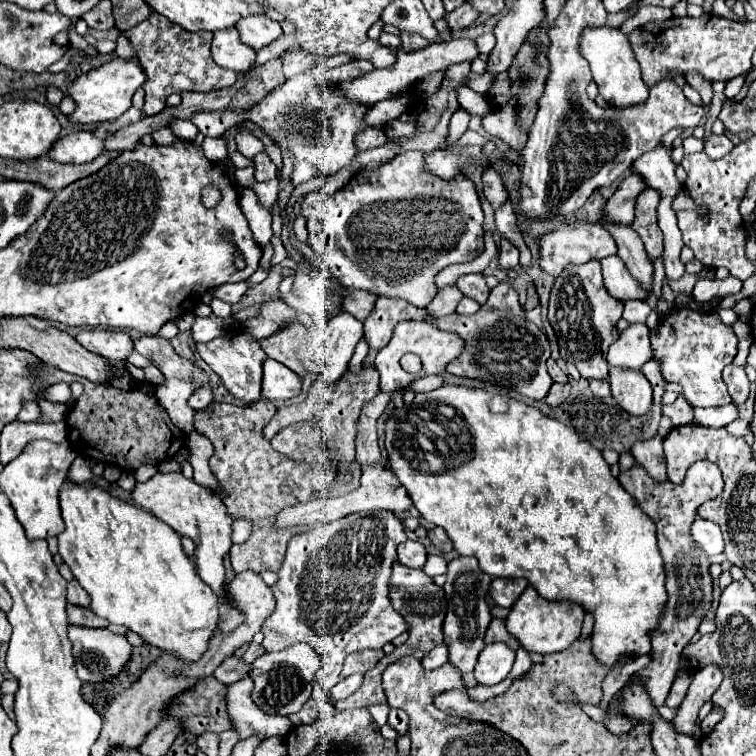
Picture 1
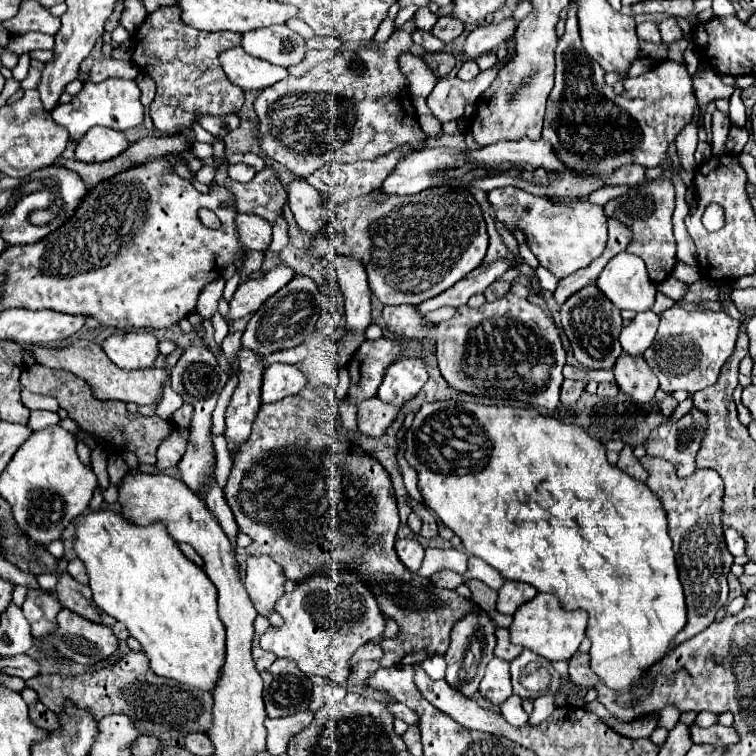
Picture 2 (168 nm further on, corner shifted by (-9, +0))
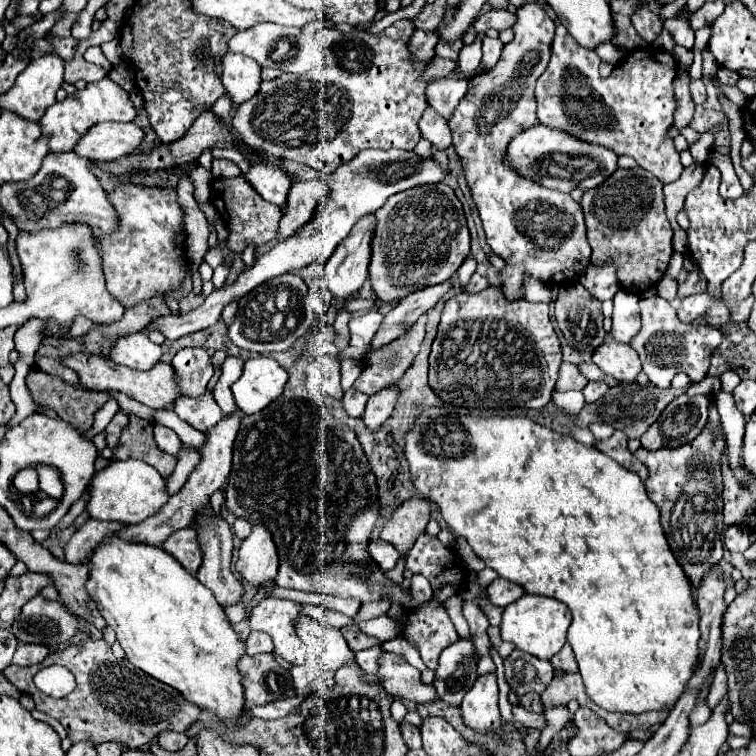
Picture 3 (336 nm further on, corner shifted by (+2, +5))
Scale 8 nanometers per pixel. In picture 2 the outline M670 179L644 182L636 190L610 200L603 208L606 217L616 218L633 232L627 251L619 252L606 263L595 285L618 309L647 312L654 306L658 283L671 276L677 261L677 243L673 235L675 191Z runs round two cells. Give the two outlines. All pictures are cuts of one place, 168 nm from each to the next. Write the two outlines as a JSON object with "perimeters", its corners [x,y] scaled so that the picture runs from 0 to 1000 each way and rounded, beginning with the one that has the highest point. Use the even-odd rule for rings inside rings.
{"perimeters":[[[[886,237],[852,241],[841,251],[807,265],[798,275],[802,287],[815,288],[837,307],[837,317],[829,332],[852,345],[856,360],[865,373],[873,374],[888,365],[896,345],[896,321],[890,311],[893,253]]],[[[819,333],[802,348],[788,378],[817,409],[856,413],[865,405],[870,374],[860,369],[849,341]]]]}

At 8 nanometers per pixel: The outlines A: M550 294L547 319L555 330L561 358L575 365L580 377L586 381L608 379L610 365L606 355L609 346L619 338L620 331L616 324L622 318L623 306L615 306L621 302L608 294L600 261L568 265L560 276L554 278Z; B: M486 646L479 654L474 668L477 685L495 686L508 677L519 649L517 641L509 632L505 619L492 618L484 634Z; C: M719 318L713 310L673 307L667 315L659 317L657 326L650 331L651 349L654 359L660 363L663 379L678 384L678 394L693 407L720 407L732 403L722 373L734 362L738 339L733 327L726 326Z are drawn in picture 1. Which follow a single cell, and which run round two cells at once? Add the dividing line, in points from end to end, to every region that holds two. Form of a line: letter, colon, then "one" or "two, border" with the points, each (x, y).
A: one
B: two, border (486, 645), (494, 641), (502, 641), (515, 651)
C: one

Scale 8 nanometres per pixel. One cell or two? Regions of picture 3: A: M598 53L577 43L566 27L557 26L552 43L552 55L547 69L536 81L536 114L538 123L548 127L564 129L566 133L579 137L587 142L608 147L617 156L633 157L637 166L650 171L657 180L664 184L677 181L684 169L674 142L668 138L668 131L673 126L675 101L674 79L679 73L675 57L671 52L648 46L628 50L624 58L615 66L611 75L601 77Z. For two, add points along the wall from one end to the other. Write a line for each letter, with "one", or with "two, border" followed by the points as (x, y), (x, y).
A: one

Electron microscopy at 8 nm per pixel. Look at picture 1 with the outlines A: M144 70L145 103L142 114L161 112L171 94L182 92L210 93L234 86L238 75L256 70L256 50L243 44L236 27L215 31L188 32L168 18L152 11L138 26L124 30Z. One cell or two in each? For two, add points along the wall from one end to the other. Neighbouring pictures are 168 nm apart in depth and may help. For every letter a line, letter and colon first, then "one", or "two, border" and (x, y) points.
A: two, border (214, 33), (209, 48), (212, 59), (221, 67), (230, 69), (238, 74)

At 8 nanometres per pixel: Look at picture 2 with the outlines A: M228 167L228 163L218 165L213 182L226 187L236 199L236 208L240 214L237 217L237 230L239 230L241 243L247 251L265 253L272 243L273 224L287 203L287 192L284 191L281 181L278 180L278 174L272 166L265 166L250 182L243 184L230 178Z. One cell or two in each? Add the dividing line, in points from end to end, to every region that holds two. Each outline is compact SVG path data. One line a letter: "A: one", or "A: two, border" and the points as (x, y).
A: two, border (240, 214), (243, 212), (256, 213), (272, 224)

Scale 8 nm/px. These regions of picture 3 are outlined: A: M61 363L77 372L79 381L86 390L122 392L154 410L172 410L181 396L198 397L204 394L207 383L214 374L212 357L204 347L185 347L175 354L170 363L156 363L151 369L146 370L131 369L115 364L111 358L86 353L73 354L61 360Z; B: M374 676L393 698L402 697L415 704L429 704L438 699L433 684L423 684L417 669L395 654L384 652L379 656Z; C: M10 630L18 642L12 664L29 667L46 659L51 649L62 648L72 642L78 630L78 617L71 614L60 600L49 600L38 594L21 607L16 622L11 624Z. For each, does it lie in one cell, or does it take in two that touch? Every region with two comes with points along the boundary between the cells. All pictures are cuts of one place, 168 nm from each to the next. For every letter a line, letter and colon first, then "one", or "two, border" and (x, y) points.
A: two, border (170, 361), (175, 378), (182, 395)
B: one
C: two, border (18, 642), (39, 643), (51, 648)

